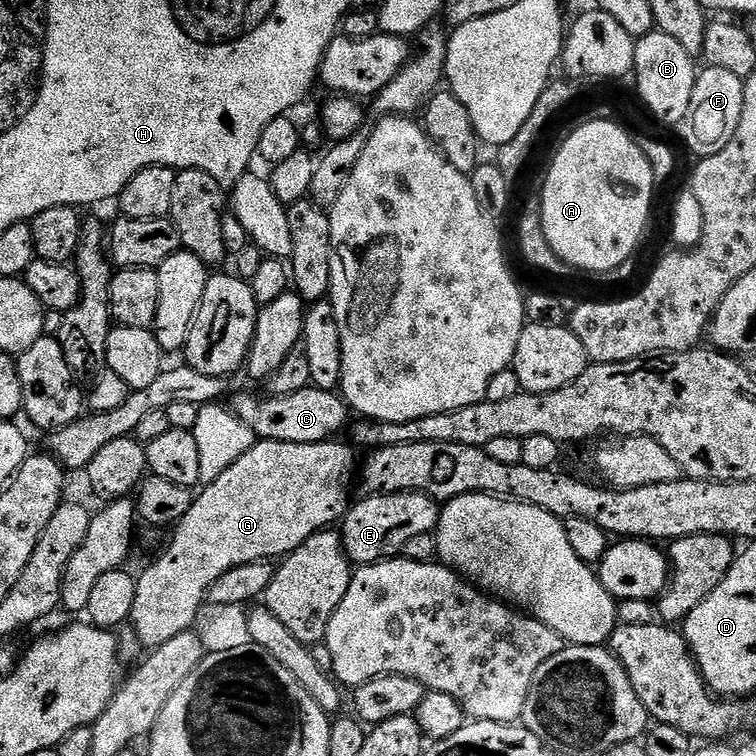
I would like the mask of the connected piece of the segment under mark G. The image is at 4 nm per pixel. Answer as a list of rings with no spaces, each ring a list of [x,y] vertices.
[[[257,439],[253,448],[246,450],[242,454],[242,458],[238,458],[238,462],[234,462],[234,466],[230,466],[230,470],[226,470],[226,474],[218,474],[218,478],[214,482],[203,485],[199,489],[198,495],[193,499],[190,510],[186,510],[186,518],[182,518],[171,529],[172,537],[168,540],[168,545],[160,552],[160,557],[145,570],[136,576],[136,589],[134,590],[134,610],[130,617],[130,629],[136,635],[138,643],[144,647],[144,650],[151,650],[162,646],[166,642],[170,642],[170,638],[174,638],[178,634],[189,631],[193,627],[192,623],[196,620],[196,615],[200,612],[200,607],[205,607],[206,597],[210,586],[214,586],[217,578],[222,578],[222,574],[226,574],[226,570],[234,570],[234,566],[246,566],[246,562],[258,562],[259,560],[275,561],[277,558],[289,556],[291,552],[296,552],[302,546],[302,542],[306,542],[315,532],[325,531],[335,522],[343,521],[344,513],[350,507],[350,499],[348,500],[348,487],[353,487],[354,473],[358,468],[358,460],[356,464],[357,453],[353,451],[347,443],[336,444],[340,442],[325,442],[323,444],[295,444],[294,442],[274,442],[273,440]]]

